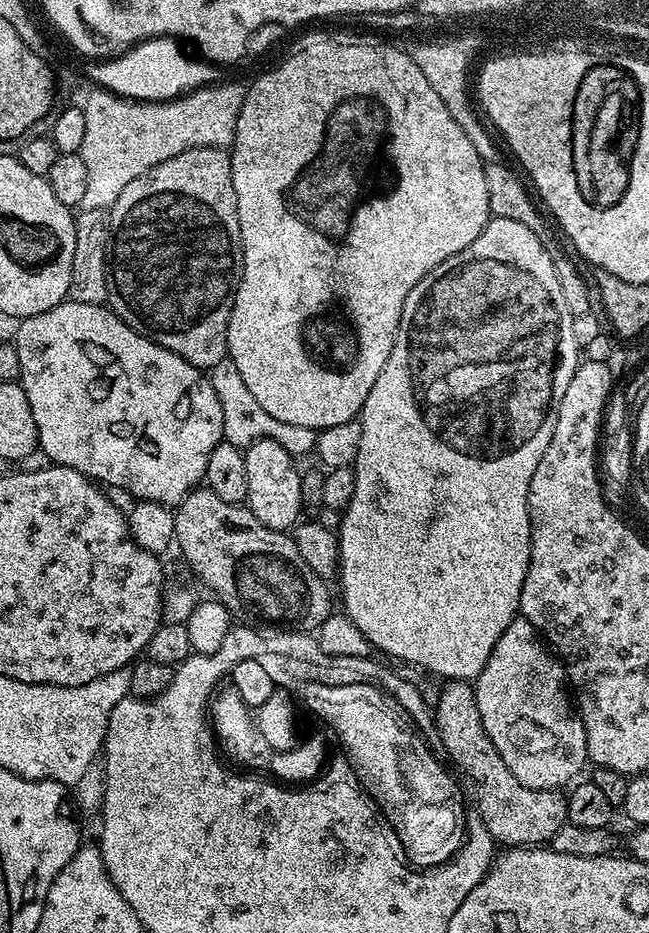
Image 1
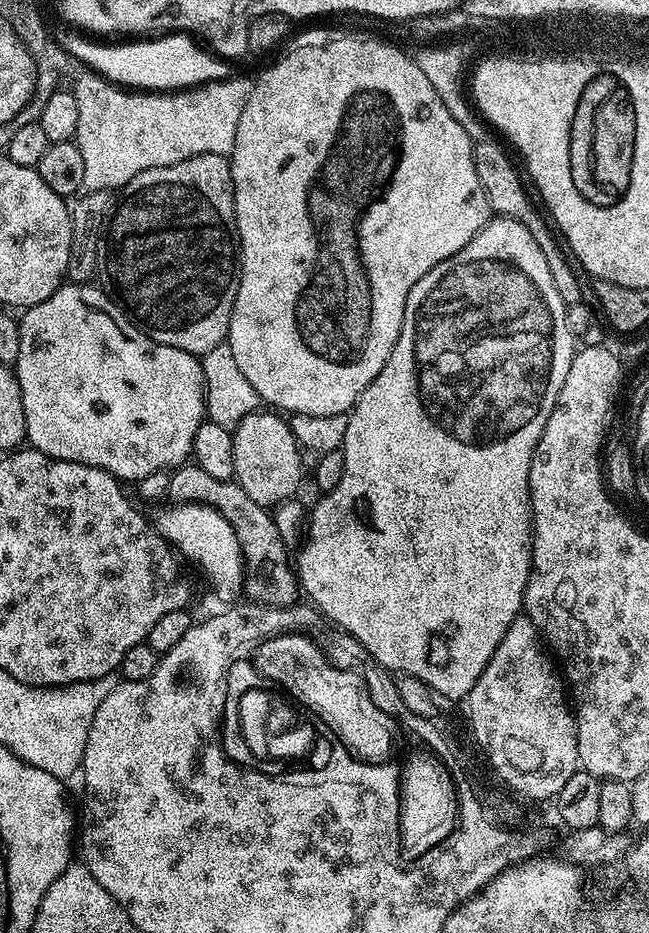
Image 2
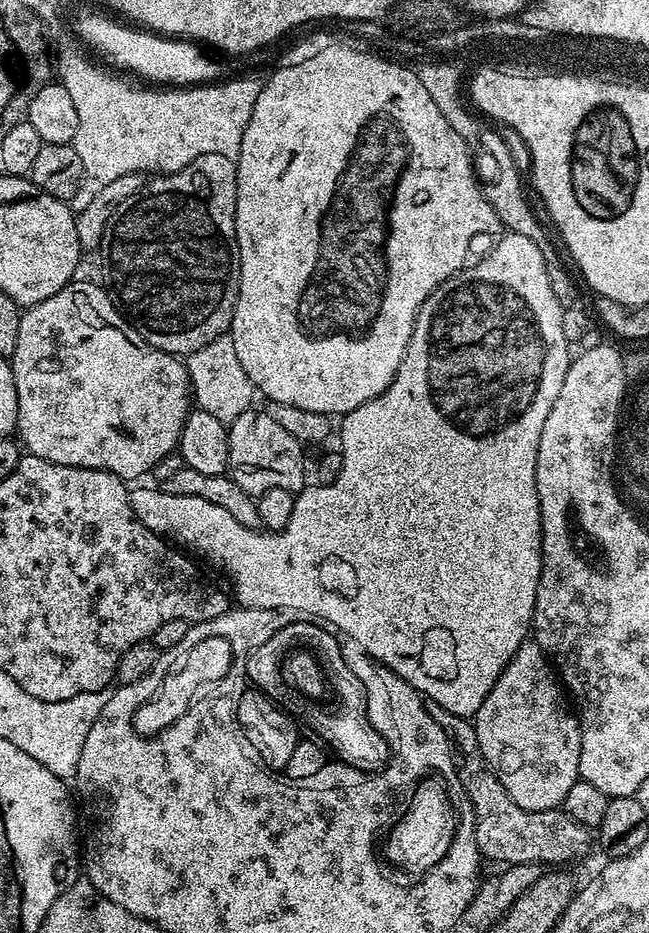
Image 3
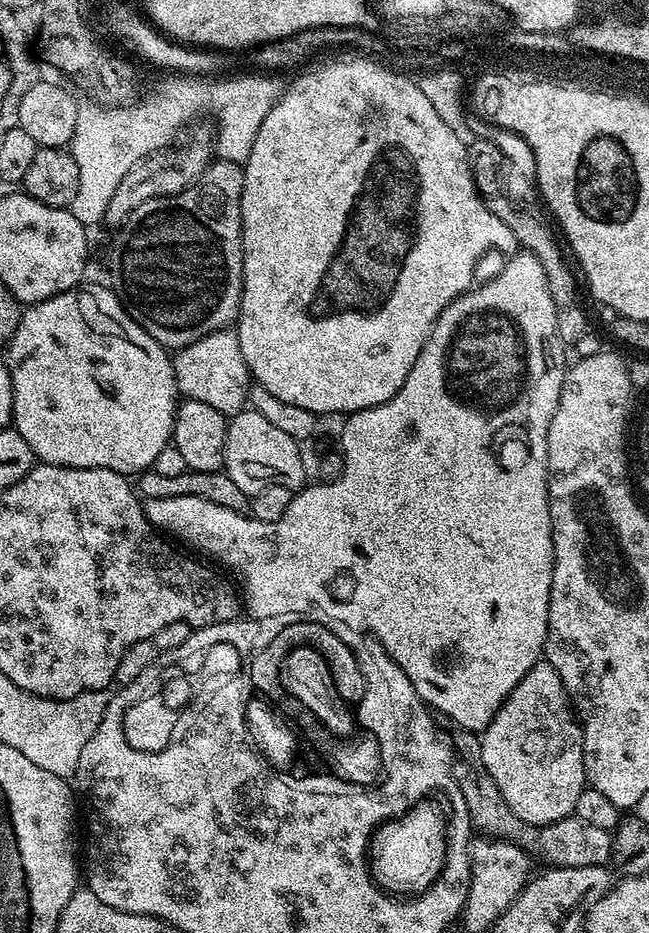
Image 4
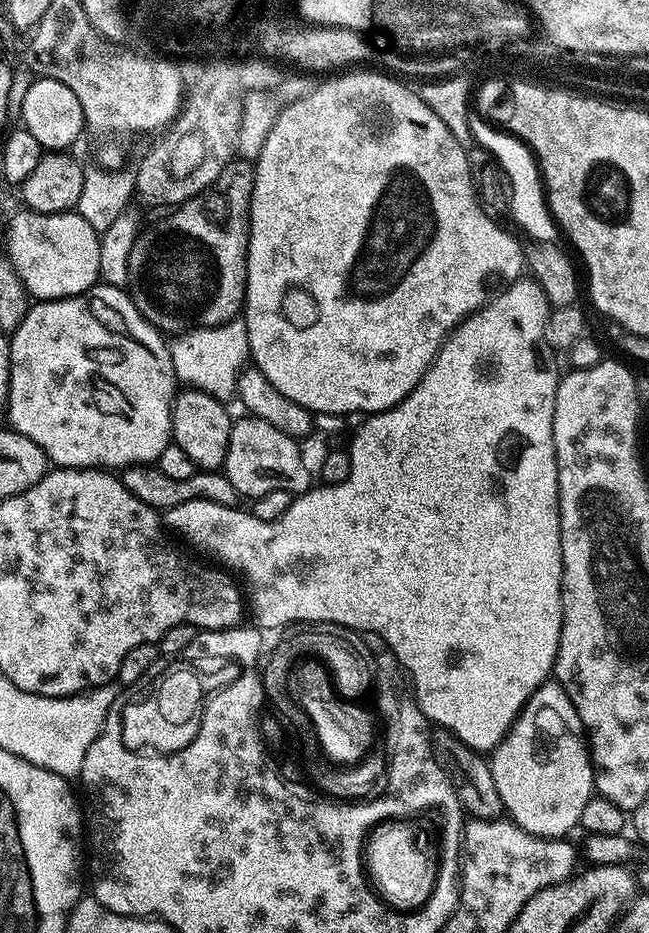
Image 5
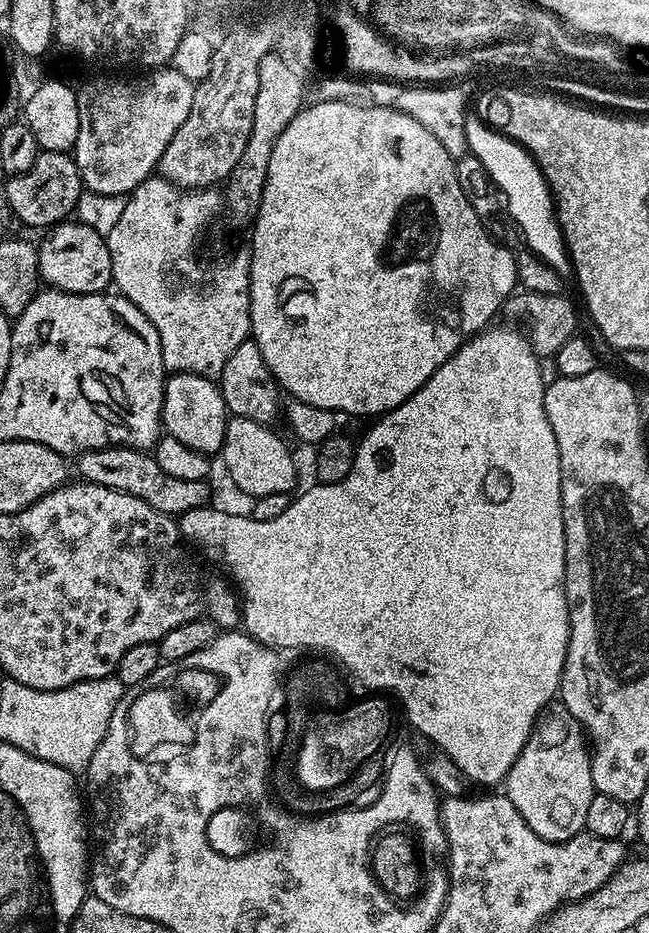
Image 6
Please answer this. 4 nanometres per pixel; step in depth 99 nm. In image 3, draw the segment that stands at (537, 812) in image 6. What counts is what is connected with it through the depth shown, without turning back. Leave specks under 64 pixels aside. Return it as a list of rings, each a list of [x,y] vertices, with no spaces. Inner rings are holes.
[[[525,642],[520,648],[520,651],[517,652],[516,657],[500,673],[499,678],[496,680],[496,685],[488,691],[486,698],[482,702],[482,706],[478,709],[474,717],[476,741],[484,755],[485,764],[495,770],[495,774],[502,782],[502,786],[506,786],[506,794],[510,794],[510,798],[514,798],[514,802],[518,802],[518,806],[522,806],[526,810],[537,812],[538,810],[560,808],[564,803],[566,794],[570,794],[570,786],[574,786],[574,782],[580,779],[580,722],[574,715],[570,704],[570,709],[568,709],[568,704],[564,701],[564,696],[566,697],[565,689],[558,679],[557,669],[554,667],[548,653],[543,652],[535,642]]]

